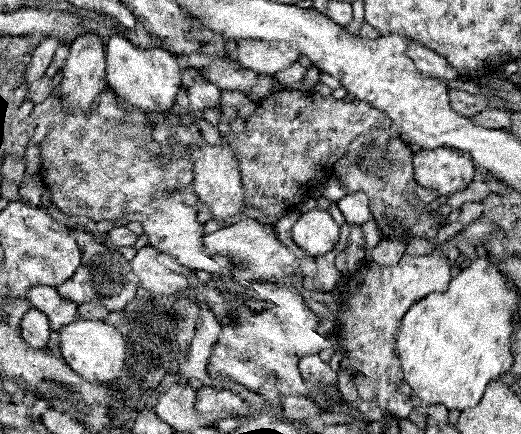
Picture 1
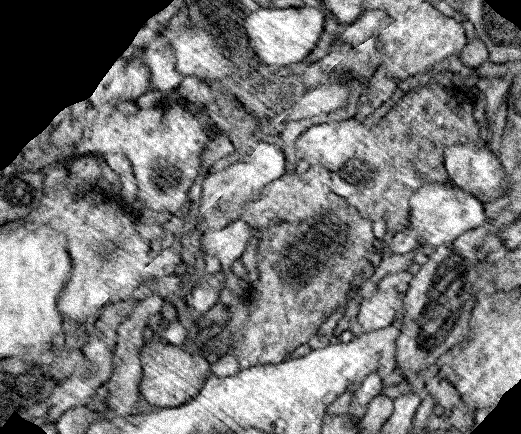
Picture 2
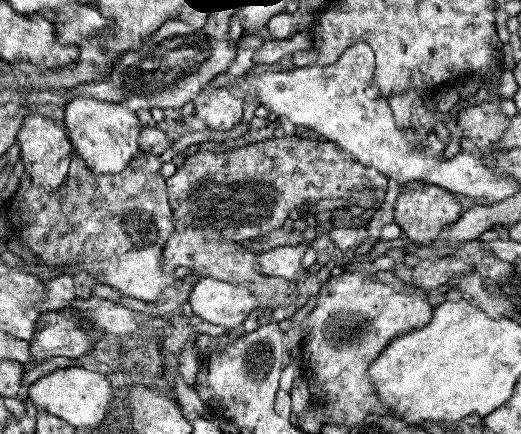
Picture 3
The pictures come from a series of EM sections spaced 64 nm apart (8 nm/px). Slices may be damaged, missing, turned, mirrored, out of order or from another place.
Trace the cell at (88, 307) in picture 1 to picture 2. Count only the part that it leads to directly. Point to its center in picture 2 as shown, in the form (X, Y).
(327, 38)

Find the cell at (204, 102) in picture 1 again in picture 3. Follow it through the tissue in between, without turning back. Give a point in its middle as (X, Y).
(154, 141)

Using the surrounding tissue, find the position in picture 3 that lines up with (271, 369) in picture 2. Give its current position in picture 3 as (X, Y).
(341, 143)

